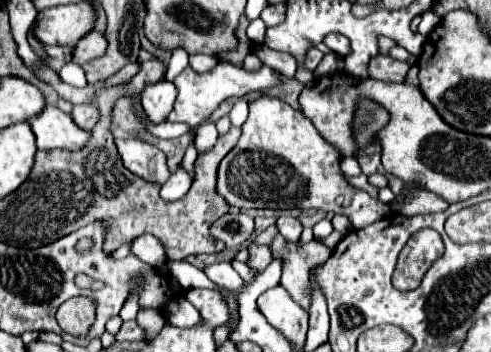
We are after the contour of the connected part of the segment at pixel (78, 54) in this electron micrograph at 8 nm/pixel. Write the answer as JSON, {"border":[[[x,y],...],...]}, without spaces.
{"border":[[[92,30],[90,34],[86,34],[86,38],[82,38],[82,42],[76,44],[76,48],[72,52],[72,62],[78,66],[84,66],[86,62],[100,58],[104,52],[106,52],[104,34],[98,34],[96,30]]]}

